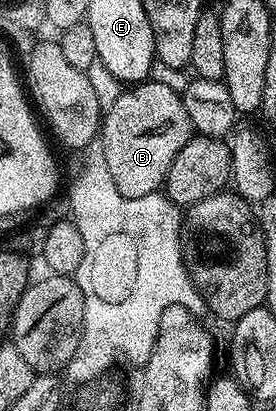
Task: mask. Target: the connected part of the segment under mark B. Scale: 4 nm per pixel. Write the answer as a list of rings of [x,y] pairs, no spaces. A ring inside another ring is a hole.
[[[149,79],[119,92],[114,105],[103,114],[100,153],[120,195],[135,200],[155,194],[165,184],[176,153],[187,144],[193,131],[182,96],[175,88]]]

